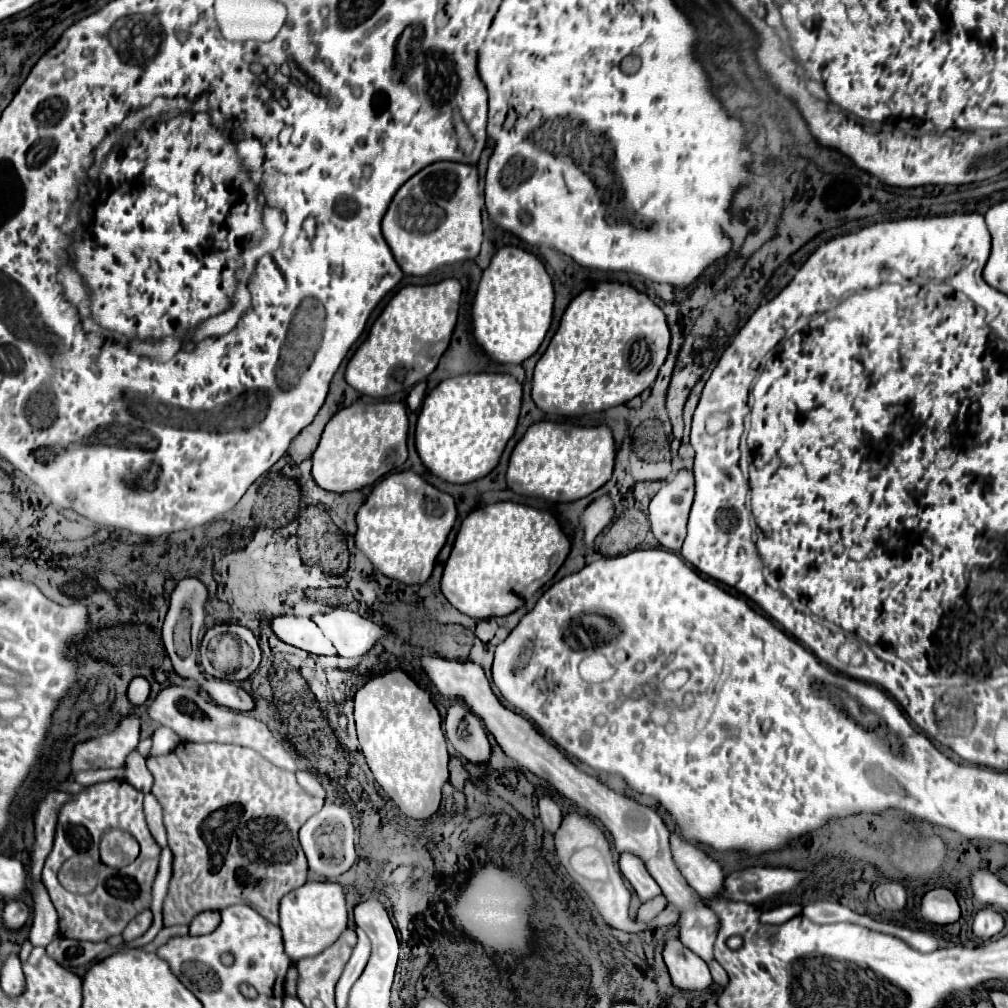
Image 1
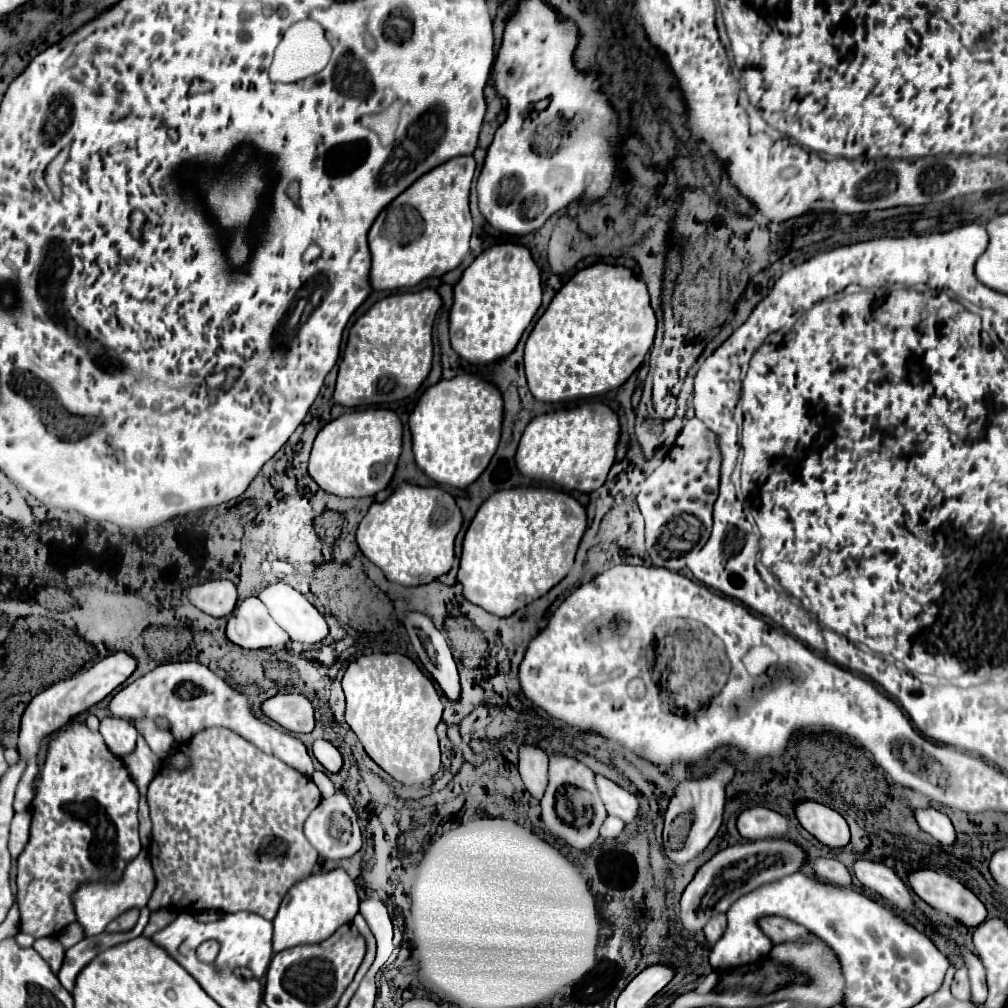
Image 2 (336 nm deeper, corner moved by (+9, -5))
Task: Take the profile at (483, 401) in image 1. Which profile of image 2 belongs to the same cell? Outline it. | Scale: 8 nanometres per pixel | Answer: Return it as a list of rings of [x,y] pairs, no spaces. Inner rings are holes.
[[[473,374],[436,382],[420,396],[410,416],[412,450],[418,468],[434,482],[454,488],[470,486],[486,470],[498,448],[502,416],[502,396],[494,384]]]

